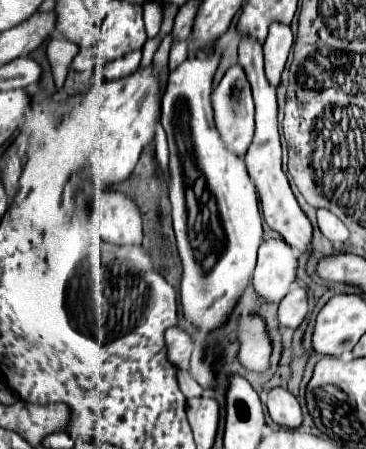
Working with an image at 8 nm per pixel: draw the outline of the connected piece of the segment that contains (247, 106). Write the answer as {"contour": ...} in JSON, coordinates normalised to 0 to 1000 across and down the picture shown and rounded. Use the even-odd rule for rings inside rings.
{"contour":[[[637,145],[598,189],[577,207],[577,234],[582,234],[582,265],[593,278],[593,292],[604,296],[604,310],[615,314],[615,327],[648,341],[648,350],[664,350],[675,341],[675,327],[686,323],[691,310],[691,216],[686,216],[686,194],[680,180],[658,154],[658,145]]]}

